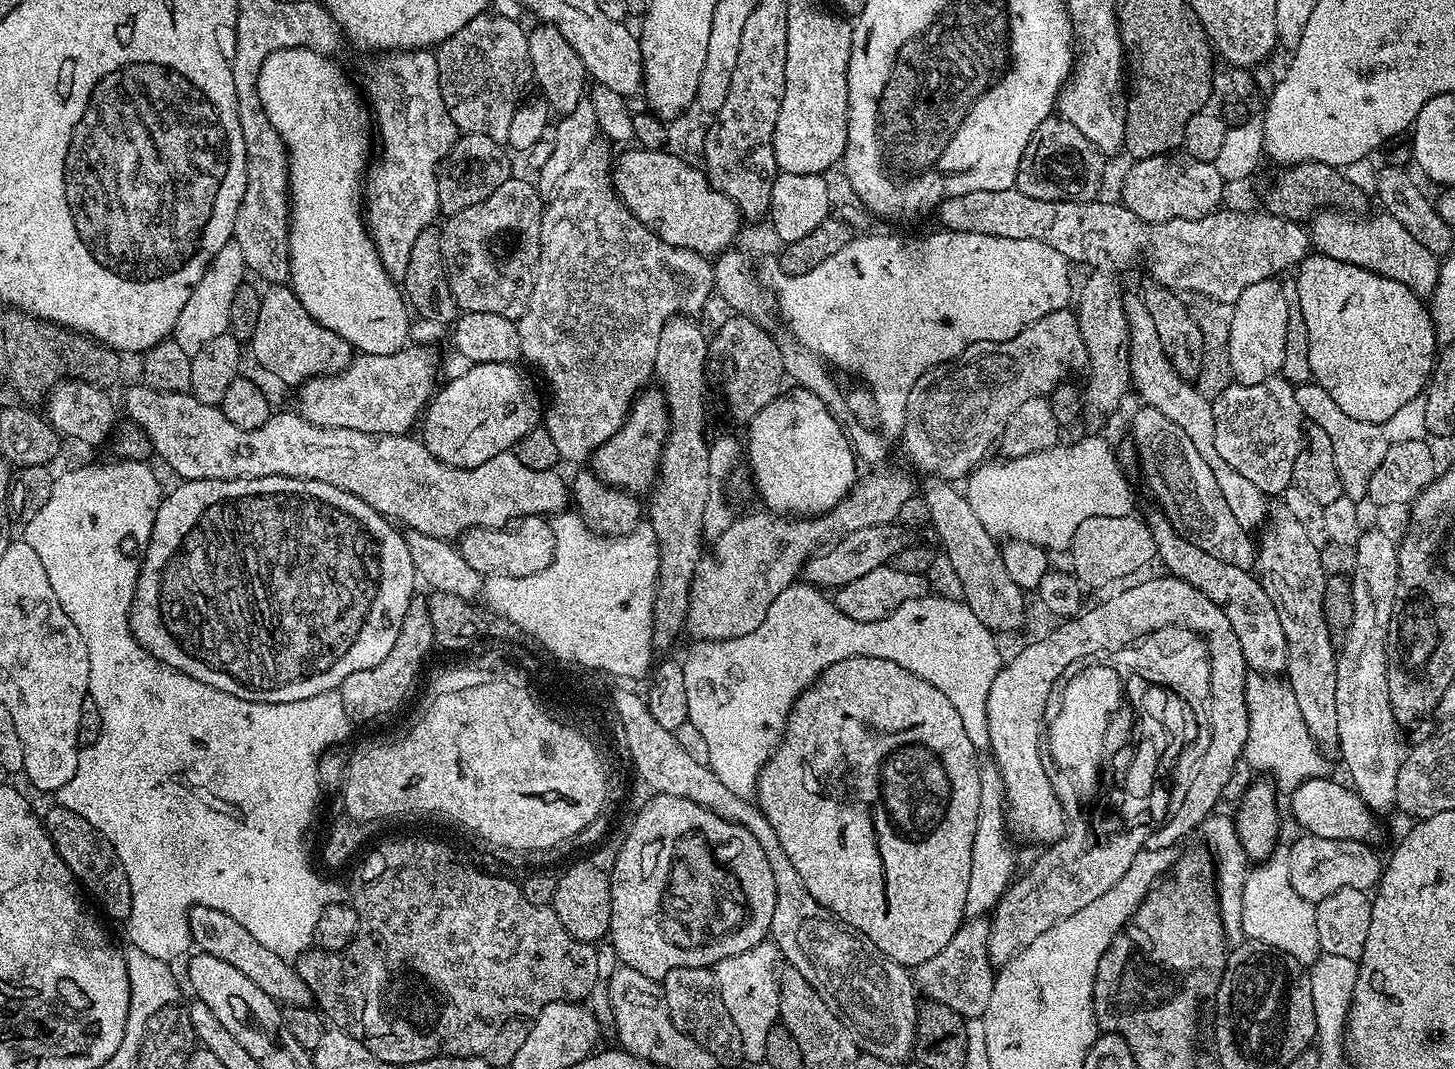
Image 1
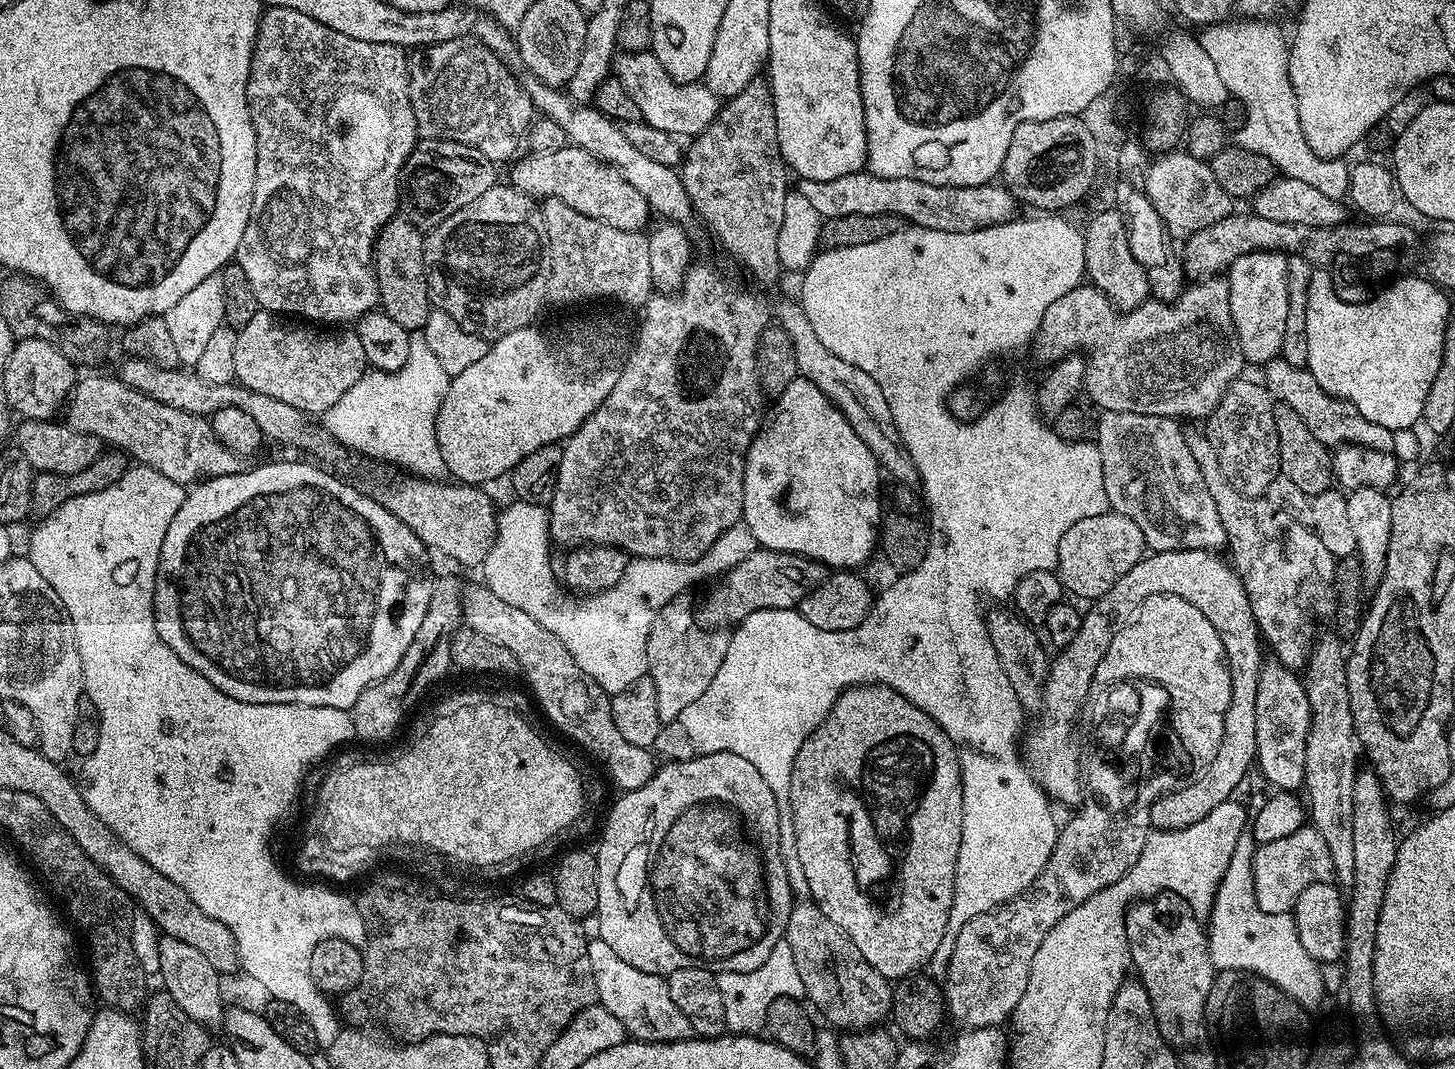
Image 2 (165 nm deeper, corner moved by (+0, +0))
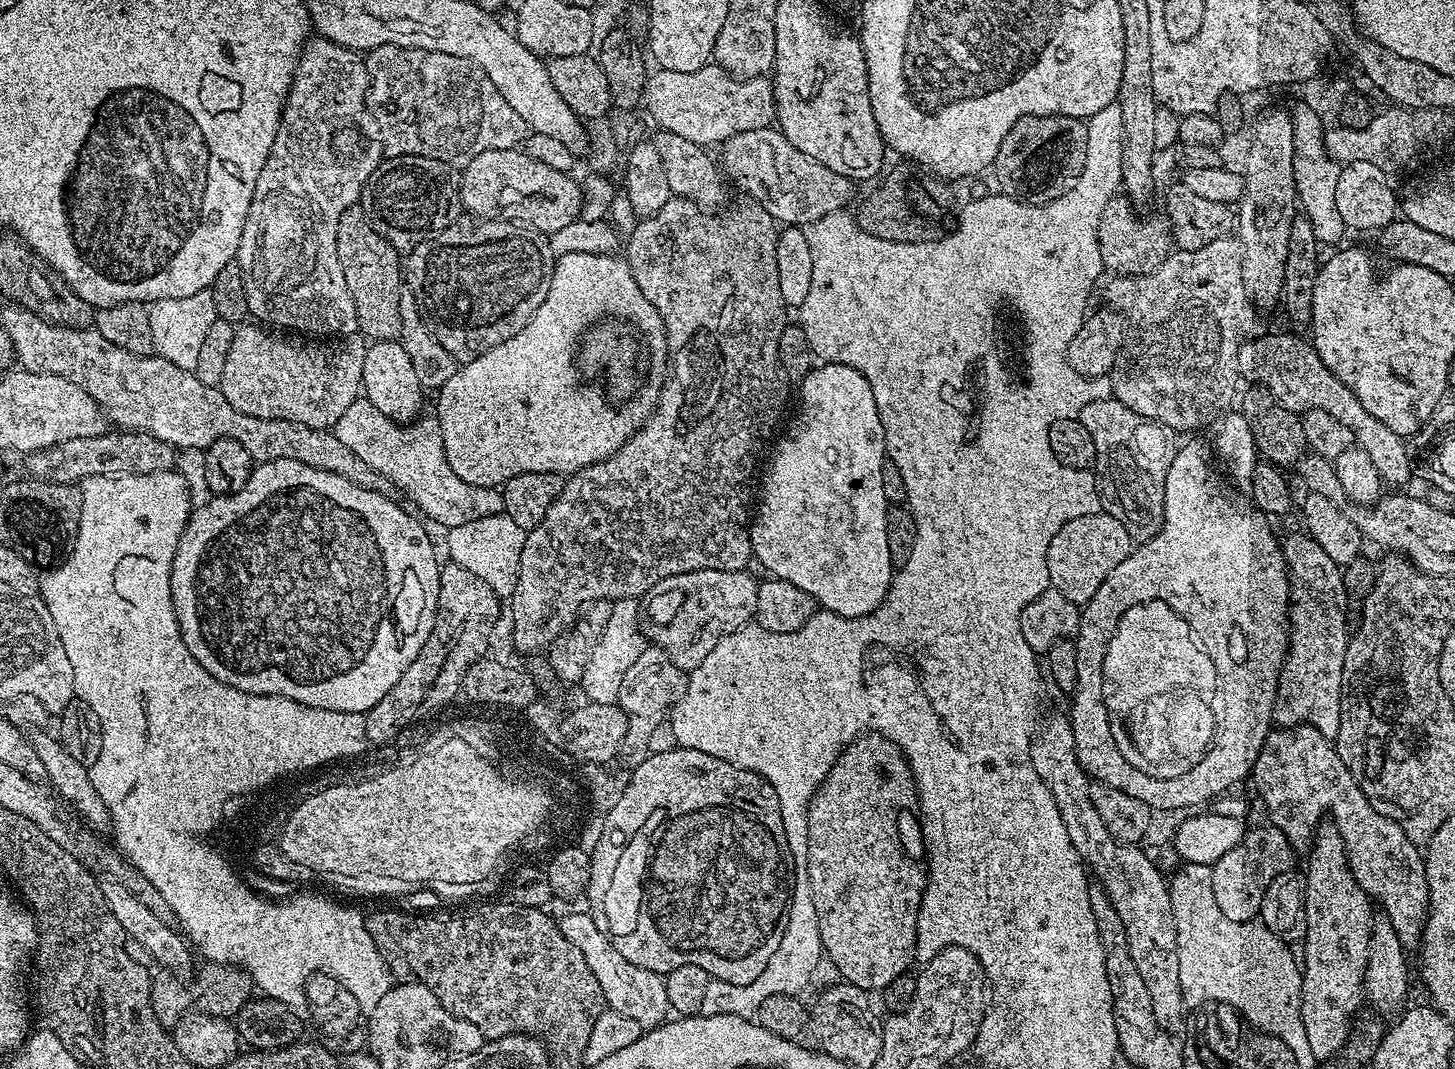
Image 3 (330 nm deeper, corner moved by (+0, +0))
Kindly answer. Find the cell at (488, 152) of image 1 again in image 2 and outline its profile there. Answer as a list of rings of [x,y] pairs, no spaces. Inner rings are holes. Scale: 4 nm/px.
[[[424,140],[417,143],[416,149],[406,158],[400,169],[400,203],[399,211],[405,220],[421,230],[437,228],[450,214],[462,210],[462,206],[470,206],[474,198],[482,198],[486,190],[490,190],[498,183],[496,176],[497,165],[486,154],[474,150],[470,146],[462,146],[458,142],[449,140]]]

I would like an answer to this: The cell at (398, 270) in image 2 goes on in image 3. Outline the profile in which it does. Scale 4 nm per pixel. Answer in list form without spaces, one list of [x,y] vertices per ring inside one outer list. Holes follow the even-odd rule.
[[[359,206],[347,208],[338,222],[336,234],[338,262],[342,266],[342,278],[346,278],[346,290],[354,298],[356,326],[359,335],[369,341],[394,340],[402,330],[400,294],[402,291],[402,256],[395,246],[386,242],[364,218]]]

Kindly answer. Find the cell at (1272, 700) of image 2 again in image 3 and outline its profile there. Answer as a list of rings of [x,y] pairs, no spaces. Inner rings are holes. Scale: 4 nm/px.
[[[1295,724],[1293,728],[1277,727],[1268,733],[1262,750],[1253,766],[1251,779],[1256,779],[1256,788],[1260,791],[1260,800],[1268,811],[1271,827],[1282,830],[1286,838],[1294,846],[1307,845],[1311,841],[1316,828],[1329,812],[1331,823],[1340,832],[1342,842],[1346,846],[1348,865],[1365,895],[1377,905],[1384,907],[1383,915],[1391,920],[1394,930],[1404,949],[1412,950],[1419,945],[1420,935],[1424,932],[1424,921],[1428,919],[1428,879],[1426,878],[1425,857],[1421,849],[1406,838],[1399,819],[1391,820],[1383,816],[1367,794],[1358,786],[1358,782],[1346,770],[1346,762],[1338,758],[1333,741],[1324,737],[1320,731],[1309,724]]]

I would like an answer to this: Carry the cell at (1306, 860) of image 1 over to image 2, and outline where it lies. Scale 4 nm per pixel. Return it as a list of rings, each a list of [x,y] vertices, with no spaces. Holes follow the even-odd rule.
[[[1303,826],[1278,841],[1261,844],[1252,859],[1252,893],[1256,905],[1266,914],[1291,913],[1298,900],[1298,894],[1311,884],[1323,884],[1333,879],[1330,852],[1318,830]]]

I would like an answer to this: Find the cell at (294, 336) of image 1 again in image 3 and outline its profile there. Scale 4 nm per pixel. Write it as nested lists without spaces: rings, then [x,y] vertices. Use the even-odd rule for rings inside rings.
[[[256,322],[248,323],[241,323],[236,328],[234,342],[230,342],[230,354],[226,357],[226,366],[222,369],[219,390],[226,402],[230,402],[234,410],[250,414],[250,418],[285,420],[311,428],[335,429],[338,418],[346,414],[350,402],[357,400],[364,387],[362,366],[366,362],[368,349],[365,337],[348,334],[343,338],[297,338],[292,334],[277,334]]]

